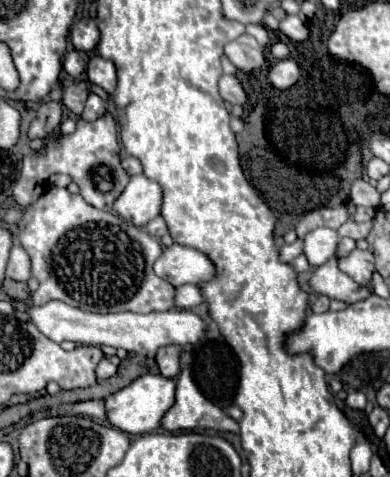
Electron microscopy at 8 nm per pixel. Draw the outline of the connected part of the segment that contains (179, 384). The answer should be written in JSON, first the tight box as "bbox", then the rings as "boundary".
{"bbox":[161,368,239,432],"boundary":[[[187,368],[175,378],[175,404],[167,410],[161,426],[169,432],[213,428],[219,432],[239,432],[239,426],[221,408],[211,404],[195,386]]]}

